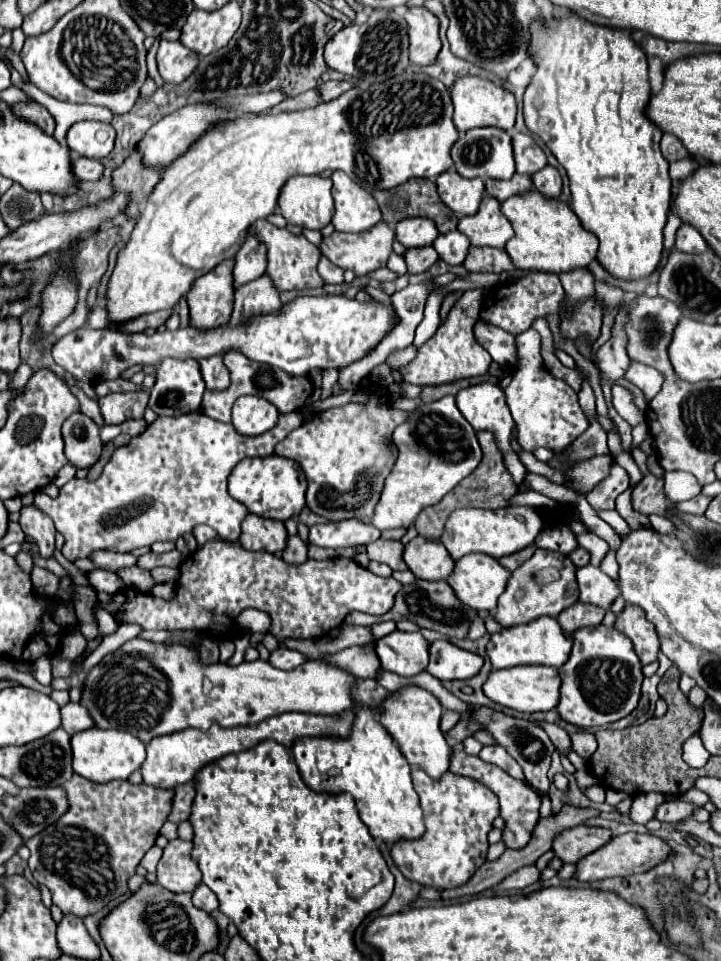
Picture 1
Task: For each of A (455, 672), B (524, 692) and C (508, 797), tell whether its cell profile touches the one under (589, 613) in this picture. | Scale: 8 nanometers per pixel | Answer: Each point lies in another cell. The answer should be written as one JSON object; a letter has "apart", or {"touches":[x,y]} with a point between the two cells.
{"A":"apart","B":"apart","C":"apart"}

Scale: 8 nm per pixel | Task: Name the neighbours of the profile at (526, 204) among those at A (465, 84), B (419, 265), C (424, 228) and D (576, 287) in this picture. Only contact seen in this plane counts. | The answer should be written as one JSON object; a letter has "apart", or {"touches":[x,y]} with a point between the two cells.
{"A":"apart","B":"apart","C":"apart","D":{"touches":[572,269]}}

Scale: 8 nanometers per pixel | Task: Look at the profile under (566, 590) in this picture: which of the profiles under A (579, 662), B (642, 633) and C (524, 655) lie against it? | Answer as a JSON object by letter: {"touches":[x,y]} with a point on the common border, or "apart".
{"A":"apart","B":"apart","C":{"touches":[529,621]}}

